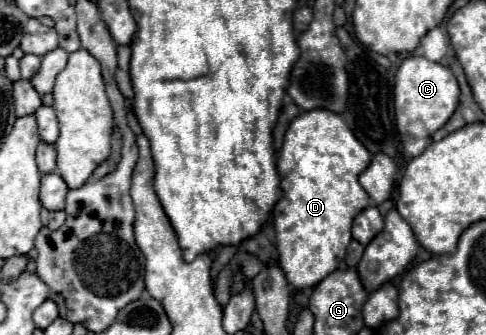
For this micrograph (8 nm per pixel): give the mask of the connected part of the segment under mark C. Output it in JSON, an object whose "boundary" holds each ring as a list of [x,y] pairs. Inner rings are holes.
{"boundary":[[[409,57],[399,65],[395,75],[395,119],[404,146],[404,158],[412,159],[426,149],[431,135],[441,129],[455,113],[457,103],[459,85],[447,67],[425,57]]]}

